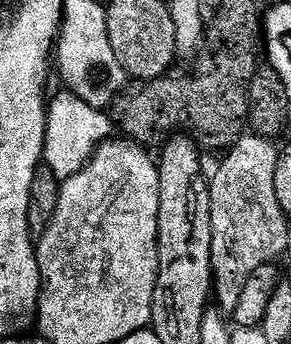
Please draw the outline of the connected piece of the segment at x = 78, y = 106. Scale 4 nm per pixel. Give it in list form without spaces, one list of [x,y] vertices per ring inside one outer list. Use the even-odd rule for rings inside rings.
[[[70,92],[48,101],[45,117],[44,163],[58,181],[73,176],[95,153],[98,145],[112,137],[113,123],[102,109],[91,107]]]

